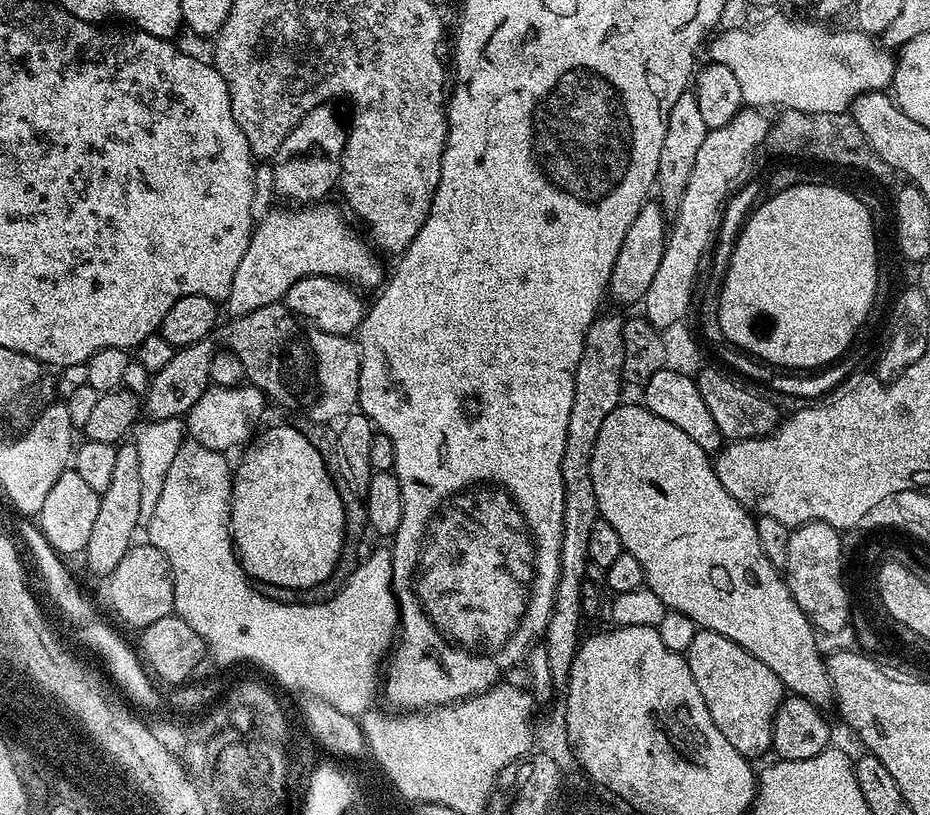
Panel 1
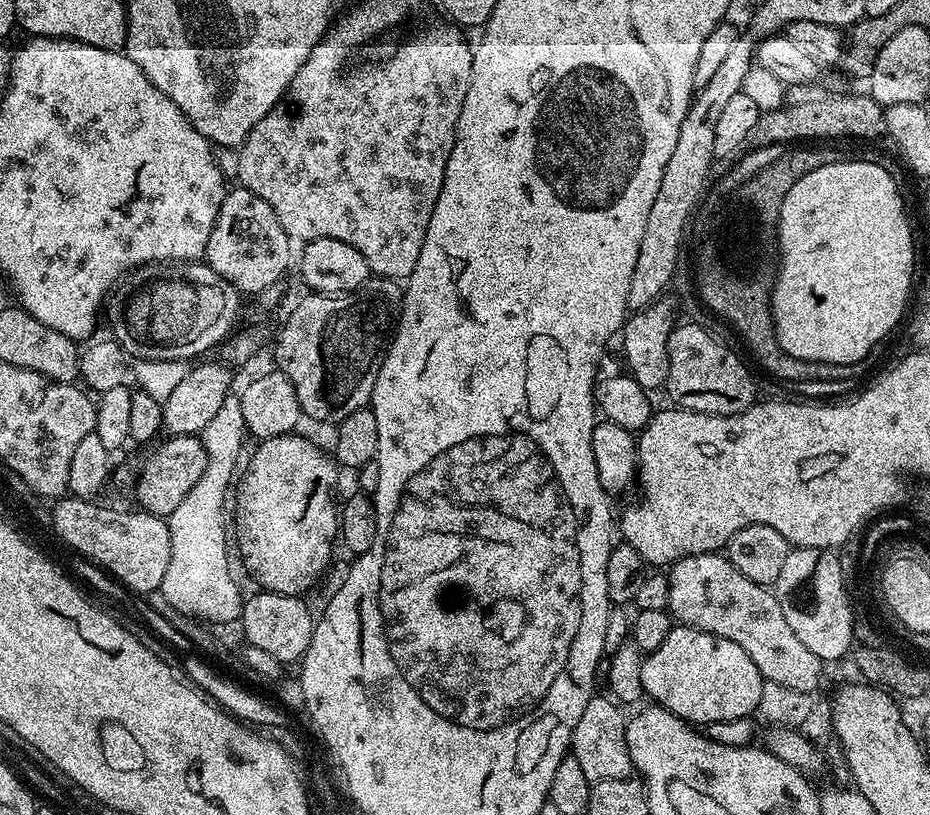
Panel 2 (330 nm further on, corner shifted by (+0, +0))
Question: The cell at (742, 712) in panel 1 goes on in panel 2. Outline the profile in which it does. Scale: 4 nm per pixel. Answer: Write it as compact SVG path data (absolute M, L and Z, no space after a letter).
M673 626L670 634L666 634L666 642L662 642L658 650L645 655L642 666L642 686L645 697L659 707L678 714L693 726L707 726L714 722L752 716L759 706L764 681L758 666L751 661L750 655L742 650L738 643L685 626Z

